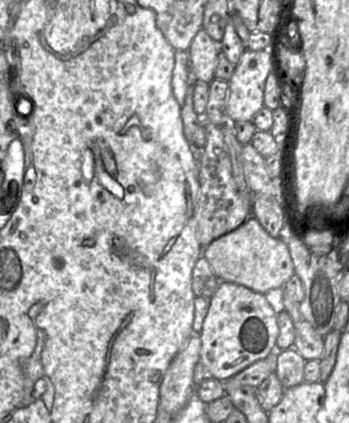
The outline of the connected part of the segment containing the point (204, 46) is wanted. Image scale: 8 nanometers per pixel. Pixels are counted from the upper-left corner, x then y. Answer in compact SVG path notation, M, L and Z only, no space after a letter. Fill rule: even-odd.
M200 29L188 50L192 71L198 81L210 83L215 78L219 52L219 43L213 41L205 30Z

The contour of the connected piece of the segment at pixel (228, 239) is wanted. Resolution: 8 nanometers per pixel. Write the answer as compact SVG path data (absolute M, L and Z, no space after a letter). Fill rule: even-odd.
M251 215L238 228L203 248L202 256L206 258L220 281L239 284L261 294L272 289L282 289L295 274L293 261L284 239L271 237Z

